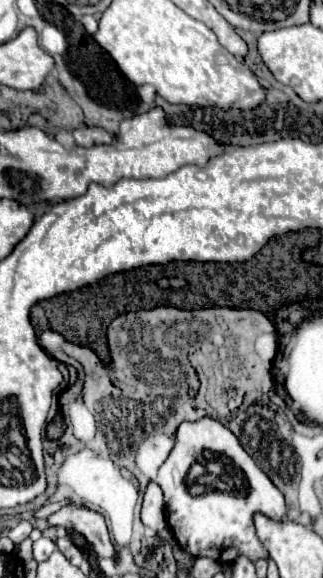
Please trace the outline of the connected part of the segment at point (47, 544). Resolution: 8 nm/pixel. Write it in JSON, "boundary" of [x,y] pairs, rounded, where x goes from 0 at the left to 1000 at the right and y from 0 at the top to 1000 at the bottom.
{"boundary":[[[127,927],[115,938],[102,938],[102,962],[108,962],[115,972],[133,972],[133,969],[146,969],[146,962],[152,962],[170,948],[176,948],[176,945],[170,945],[164,934]]]}

